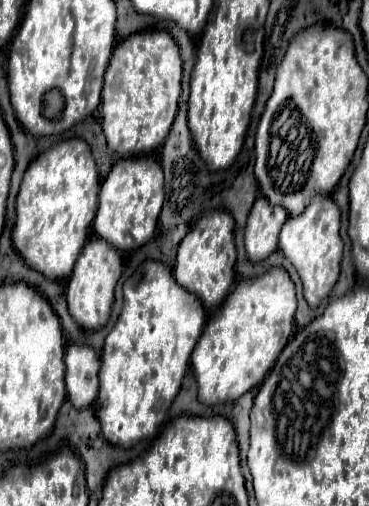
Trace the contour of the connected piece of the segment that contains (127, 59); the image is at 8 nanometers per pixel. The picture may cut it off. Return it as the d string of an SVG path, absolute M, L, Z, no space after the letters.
M137 31L117 45L105 71L101 93L101 117L107 145L117 155L143 155L167 137L181 95L181 55L173 35L161 31Z

